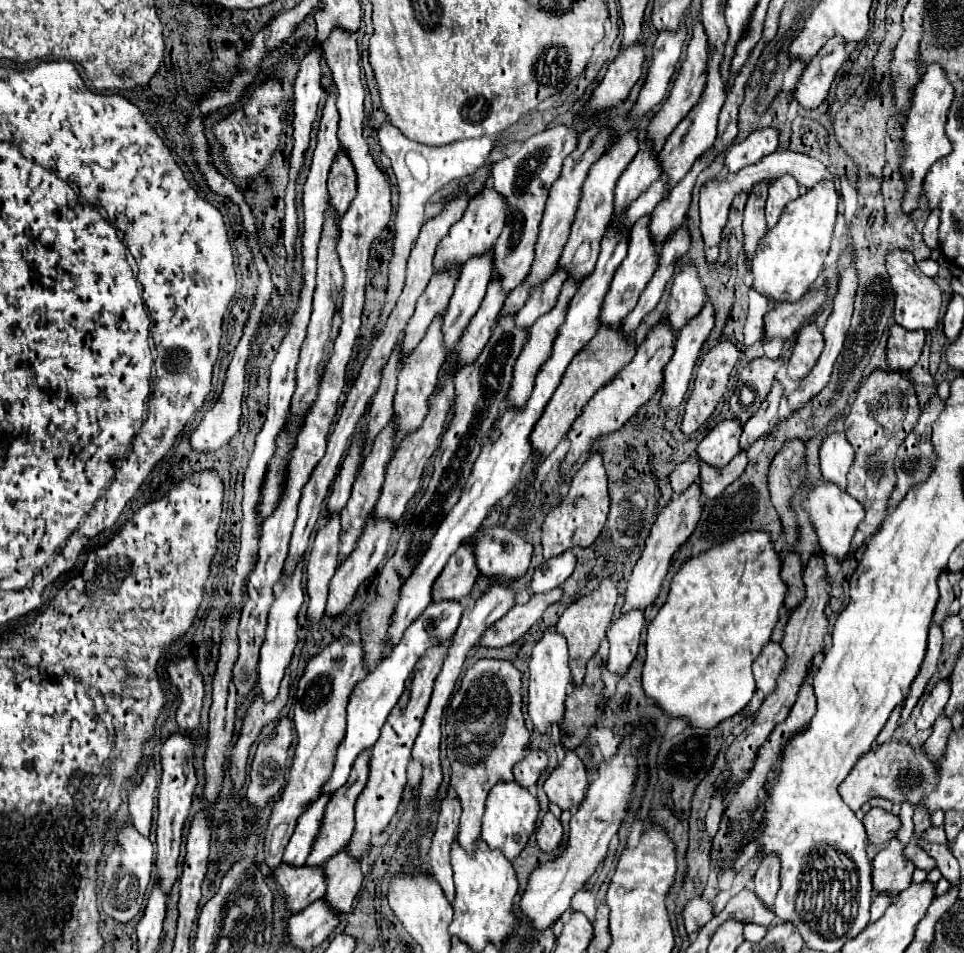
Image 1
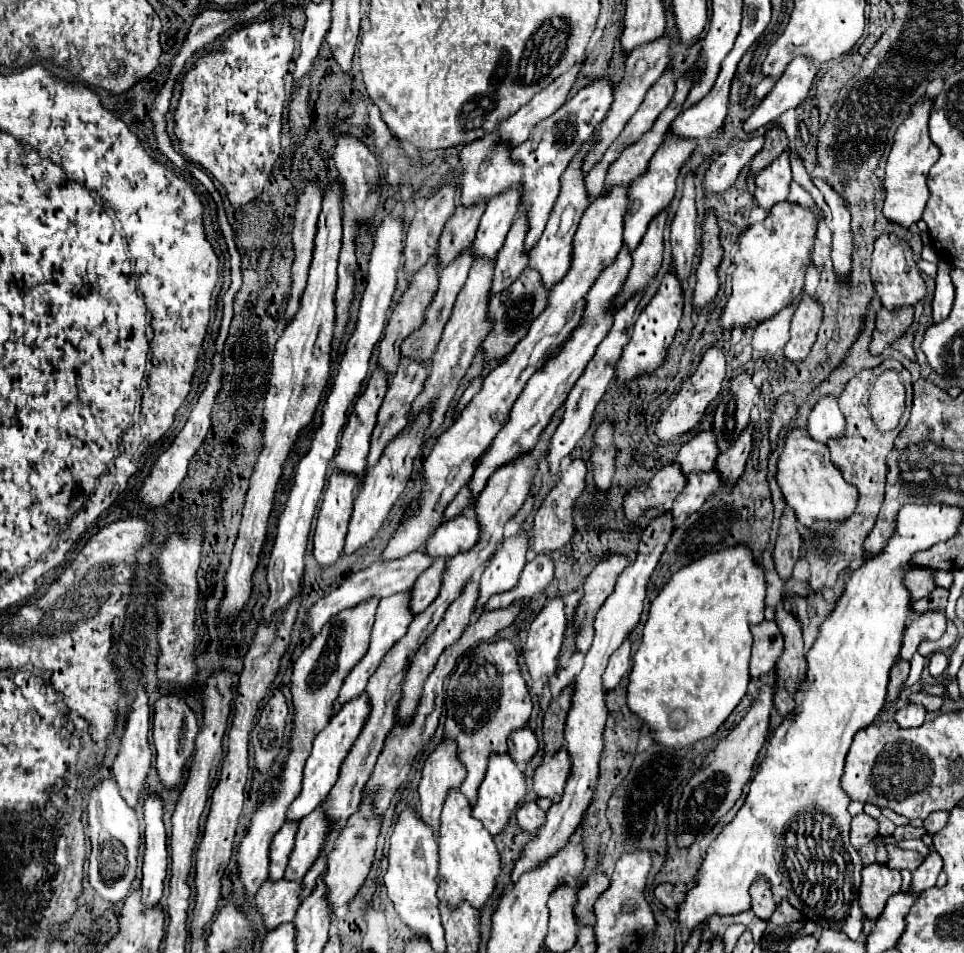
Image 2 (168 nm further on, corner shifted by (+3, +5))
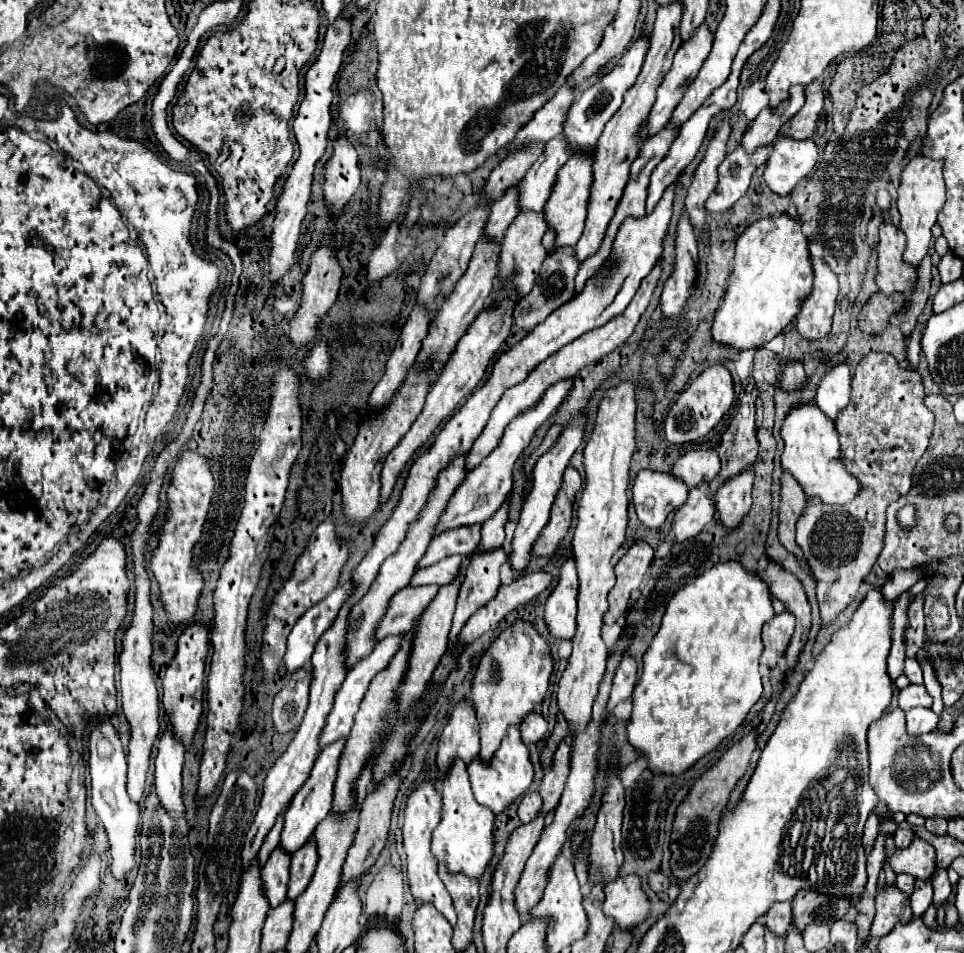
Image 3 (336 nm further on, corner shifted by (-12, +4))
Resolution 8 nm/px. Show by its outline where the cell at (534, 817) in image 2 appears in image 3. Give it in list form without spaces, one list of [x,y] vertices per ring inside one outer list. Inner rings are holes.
[[[526,793],[520,801],[520,807],[518,807],[518,817],[522,823],[530,823],[534,821],[542,811],[542,799],[538,793]]]

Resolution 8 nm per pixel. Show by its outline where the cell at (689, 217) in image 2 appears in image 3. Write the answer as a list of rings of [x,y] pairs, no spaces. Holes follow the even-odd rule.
[[[722,123],[712,139],[712,143],[706,149],[706,155],[702,159],[702,163],[698,165],[698,169],[694,171],[694,179],[692,185],[688,189],[688,197],[686,197],[686,213],[690,217],[690,223],[694,229],[704,231],[706,227],[706,199],[712,193],[712,189],[716,187],[718,181],[718,165],[720,161],[724,161],[726,155],[726,141],[730,135],[730,125]]]

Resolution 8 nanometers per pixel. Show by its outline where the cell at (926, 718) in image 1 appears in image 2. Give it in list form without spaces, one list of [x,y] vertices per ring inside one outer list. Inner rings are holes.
[[[907,704],[907,706],[895,710],[893,720],[895,720],[901,728],[917,728],[917,726],[921,726],[923,720],[925,720],[925,708],[923,708],[923,706],[915,706],[915,704]]]

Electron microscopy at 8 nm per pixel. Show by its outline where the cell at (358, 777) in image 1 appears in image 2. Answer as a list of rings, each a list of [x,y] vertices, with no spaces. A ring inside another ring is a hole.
[[[321,806],[315,808],[309,816],[305,816],[305,820],[299,822],[295,846],[283,876],[285,880],[301,880],[305,876],[313,860],[317,860],[327,832],[329,832],[329,820],[325,818]]]

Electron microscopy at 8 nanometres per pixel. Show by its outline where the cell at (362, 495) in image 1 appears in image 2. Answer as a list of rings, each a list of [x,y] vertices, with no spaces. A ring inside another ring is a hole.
[[[401,356],[399,368],[397,368],[397,372],[395,372],[393,378],[391,378],[387,396],[385,396],[381,408],[379,408],[377,426],[375,426],[373,436],[371,436],[371,452],[369,452],[369,458],[367,458],[367,468],[373,468],[373,466],[377,464],[377,460],[379,460],[379,456],[383,454],[387,442],[393,440],[393,438],[397,436],[397,432],[401,432],[401,430],[409,424],[409,420],[405,420],[405,416],[409,416],[409,408],[411,408],[413,400],[423,392],[427,376],[429,376],[429,362],[421,364],[421,360],[413,360],[413,358]]]

